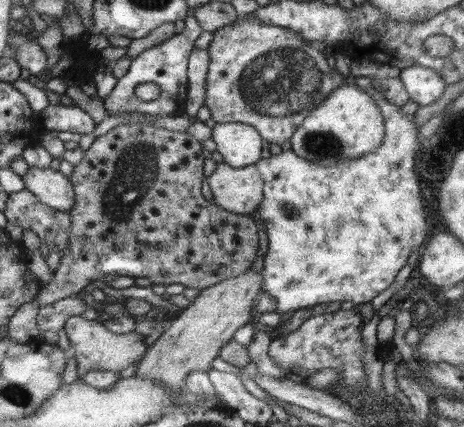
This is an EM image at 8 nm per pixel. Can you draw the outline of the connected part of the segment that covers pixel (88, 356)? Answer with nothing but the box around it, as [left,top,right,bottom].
[63,315,146,380]

